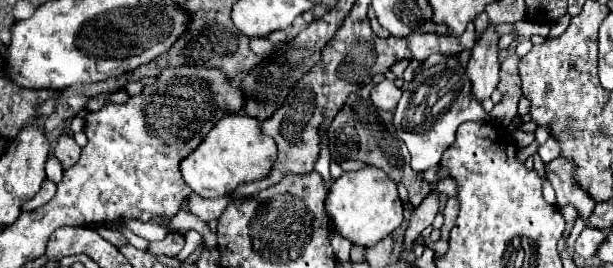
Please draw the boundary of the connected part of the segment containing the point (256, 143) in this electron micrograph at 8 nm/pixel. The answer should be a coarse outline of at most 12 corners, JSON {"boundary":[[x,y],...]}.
{"boundary":[[226,114],[180,162],[192,192],[220,198],[266,178],[276,144]]}

